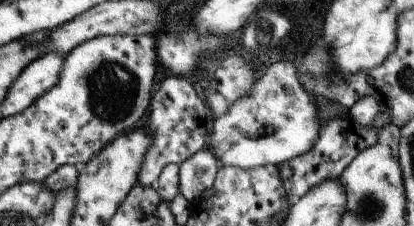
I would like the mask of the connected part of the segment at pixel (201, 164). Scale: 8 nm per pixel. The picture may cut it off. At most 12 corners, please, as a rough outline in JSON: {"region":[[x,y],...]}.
{"region":[[210,149],[178,165],[179,192],[194,201],[212,185],[219,166]]}

